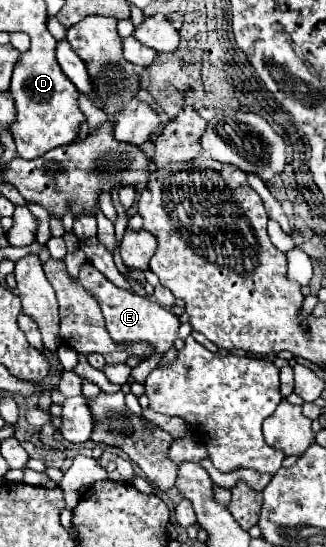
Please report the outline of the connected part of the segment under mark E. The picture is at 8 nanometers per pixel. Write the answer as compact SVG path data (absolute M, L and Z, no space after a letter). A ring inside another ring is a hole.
M84 262L80 266L80 276L78 276L80 284L96 298L96 302L102 308L104 320L106 320L106 330L110 332L110 338L116 344L134 344L134 342L146 342L152 346L152 356L156 354L166 354L172 346L174 340L178 336L178 316L174 316L168 308L162 308L156 300L134 294L126 288L118 288L114 286L104 274L100 274L90 262Z

